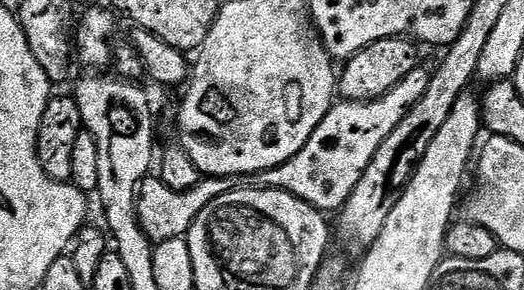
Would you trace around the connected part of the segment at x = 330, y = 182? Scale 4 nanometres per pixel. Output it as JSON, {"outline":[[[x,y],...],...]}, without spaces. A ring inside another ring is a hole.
{"outline":[[[419,67],[404,75],[404,79],[400,79],[400,83],[392,87],[392,91],[376,99],[339,100],[324,115],[324,119],[304,147],[287,162],[257,174],[257,184],[268,189],[282,189],[285,193],[296,195],[314,209],[341,210],[352,195],[352,191],[356,191],[356,183],[360,183],[364,171],[368,171],[380,143],[384,143],[384,139],[388,139],[388,135],[396,131],[396,123],[400,123],[400,119],[404,119],[404,115],[408,115],[410,108],[418,102],[420,95],[428,91],[431,76],[429,68],[426,70],[425,67]]]}

